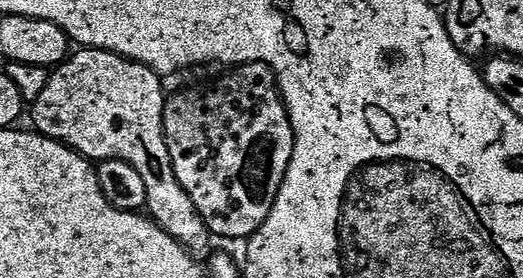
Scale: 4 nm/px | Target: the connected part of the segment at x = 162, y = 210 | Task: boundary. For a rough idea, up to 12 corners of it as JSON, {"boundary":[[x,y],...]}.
{"boundary":[[81,48],[50,71],[32,127],[122,160],[148,215],[194,257],[211,233],[175,178],[167,91],[147,66]]}

